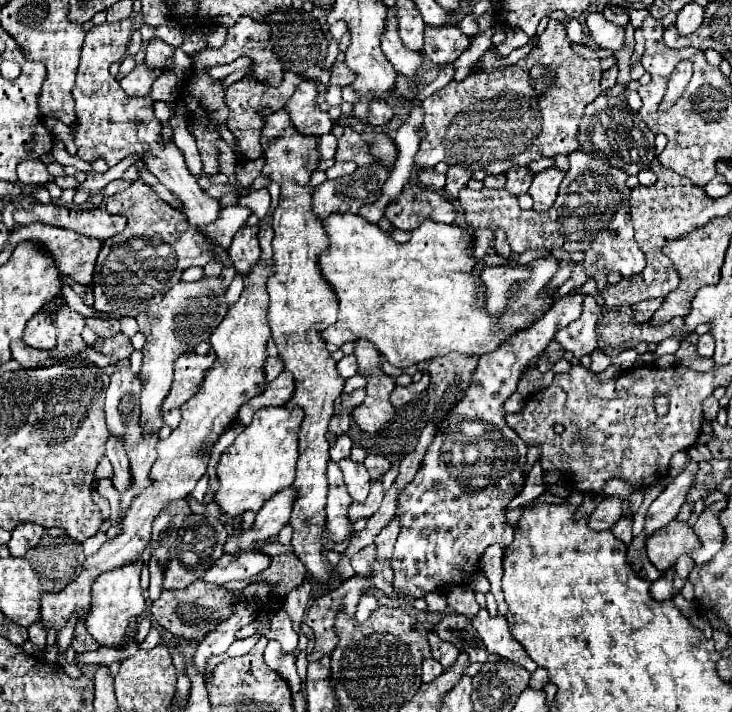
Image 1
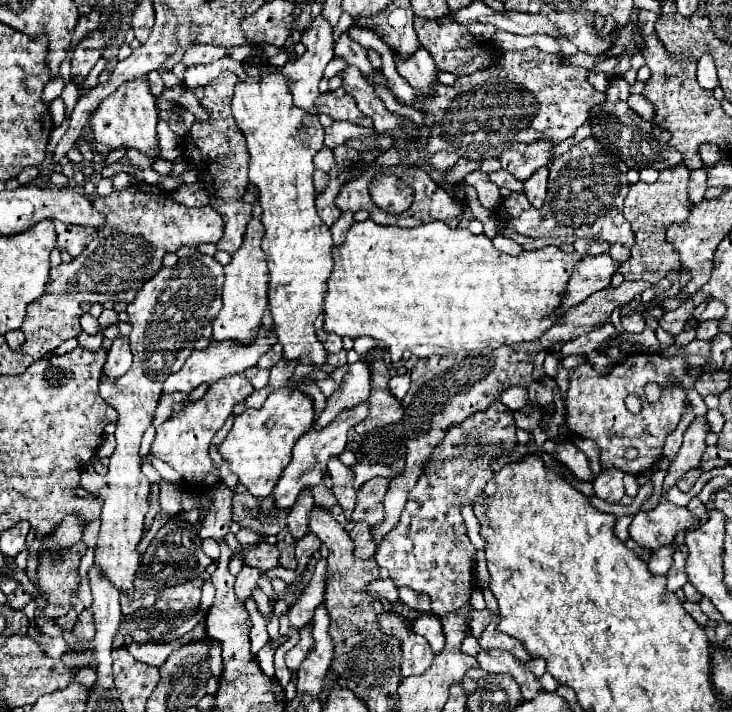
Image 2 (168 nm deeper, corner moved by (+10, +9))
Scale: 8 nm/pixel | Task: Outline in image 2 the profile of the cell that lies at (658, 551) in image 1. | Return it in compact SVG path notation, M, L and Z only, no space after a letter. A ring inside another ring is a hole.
M660 502L650 512L638 512L630 524L630 538L642 548L656 550L672 544L678 530L698 526L698 518L688 510L672 502Z

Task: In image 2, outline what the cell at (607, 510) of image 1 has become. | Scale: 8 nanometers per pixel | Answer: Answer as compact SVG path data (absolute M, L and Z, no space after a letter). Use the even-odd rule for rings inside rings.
M602 468L602 472L594 480L596 496L606 500L606 502L610 502L610 504L620 502L622 496L626 494L622 478L624 478L622 470L618 470L618 468Z

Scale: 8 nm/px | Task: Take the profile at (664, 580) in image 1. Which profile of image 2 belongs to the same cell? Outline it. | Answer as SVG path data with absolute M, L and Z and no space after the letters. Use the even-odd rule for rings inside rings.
M668 544L664 548L658 548L652 552L648 568L652 574L666 574L668 568L672 566L672 554L676 550L676 544Z

